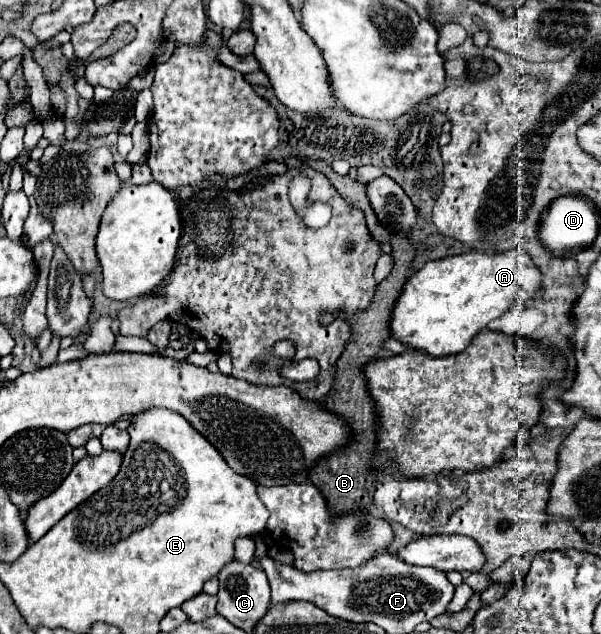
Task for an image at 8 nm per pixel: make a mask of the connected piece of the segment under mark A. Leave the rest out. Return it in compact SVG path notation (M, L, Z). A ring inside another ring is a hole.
M509 249L503 253L469 251L429 261L409 277L395 303L391 319L393 337L417 351L427 351L433 357L455 355L465 351L471 339L487 329L491 321L505 315L513 303L531 305L541 283L543 273L521 249Z

